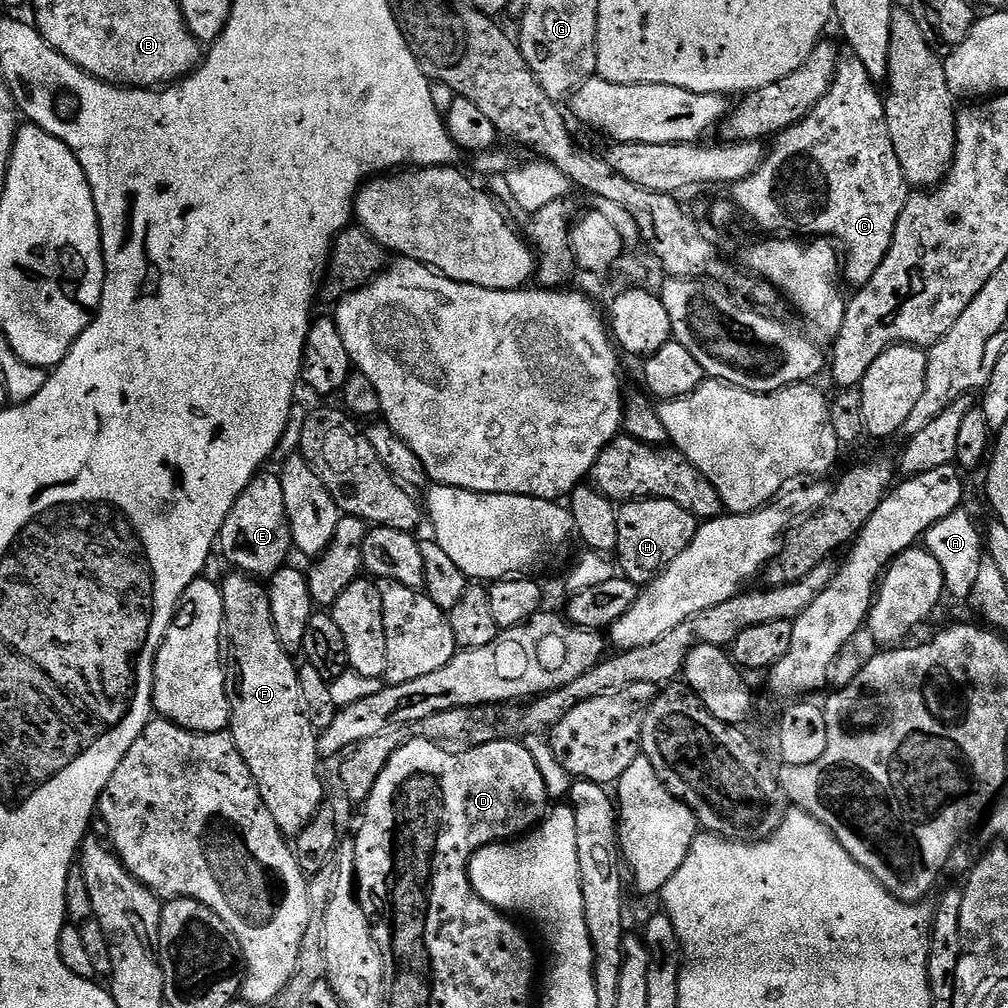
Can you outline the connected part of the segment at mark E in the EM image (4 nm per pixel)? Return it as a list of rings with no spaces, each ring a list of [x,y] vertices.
[[[261,471],[238,494],[230,514],[226,514],[226,522],[222,522],[218,541],[219,555],[225,556],[237,573],[253,578],[270,578],[289,563],[288,555],[294,552],[282,482],[275,471],[268,471]]]

